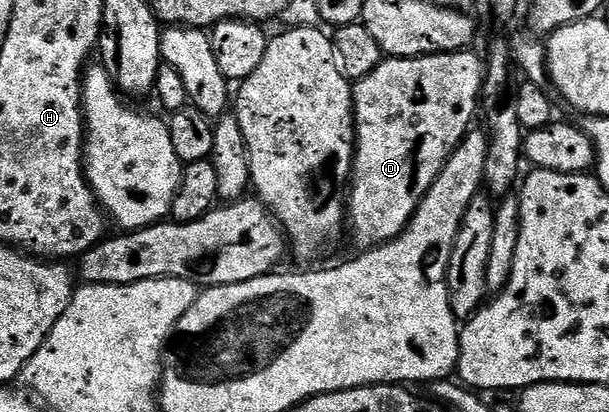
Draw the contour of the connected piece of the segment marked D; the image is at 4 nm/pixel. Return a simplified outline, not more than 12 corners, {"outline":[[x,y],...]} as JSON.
{"outline":[[473,54],[353,85],[351,233],[409,226],[479,117]]}

